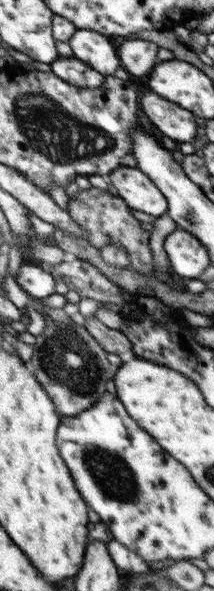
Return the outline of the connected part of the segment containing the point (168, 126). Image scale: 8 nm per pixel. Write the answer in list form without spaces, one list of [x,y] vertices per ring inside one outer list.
[[[148,91],[142,99],[140,105],[144,113],[148,115],[150,122],[155,129],[160,129],[163,136],[173,140],[175,143],[195,141],[198,129],[196,117],[180,105],[167,101],[164,97],[157,95],[155,91]]]

